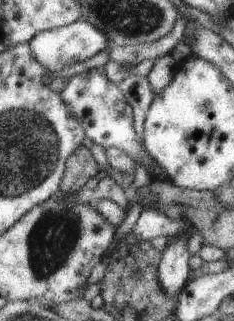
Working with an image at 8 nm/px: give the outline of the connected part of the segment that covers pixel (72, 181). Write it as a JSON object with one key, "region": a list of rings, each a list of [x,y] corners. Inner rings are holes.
{"region":[[[79,145],[64,161],[64,170],[59,182],[58,192],[71,193],[83,188],[89,177],[97,176],[99,167],[93,160],[91,152],[85,146]]]}

